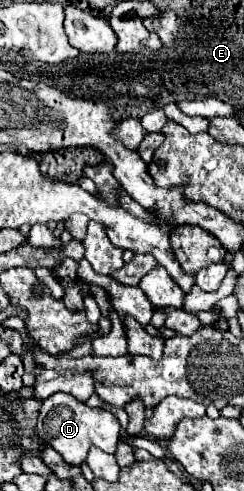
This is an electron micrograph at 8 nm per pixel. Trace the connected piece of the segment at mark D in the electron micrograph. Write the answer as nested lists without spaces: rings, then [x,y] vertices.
[[[55,393],[41,403],[37,417],[37,435],[41,435],[41,441],[53,447],[69,465],[81,465],[91,447],[99,447],[105,453],[113,453],[117,449],[119,421],[107,409],[93,409],[73,399],[73,395]]]

